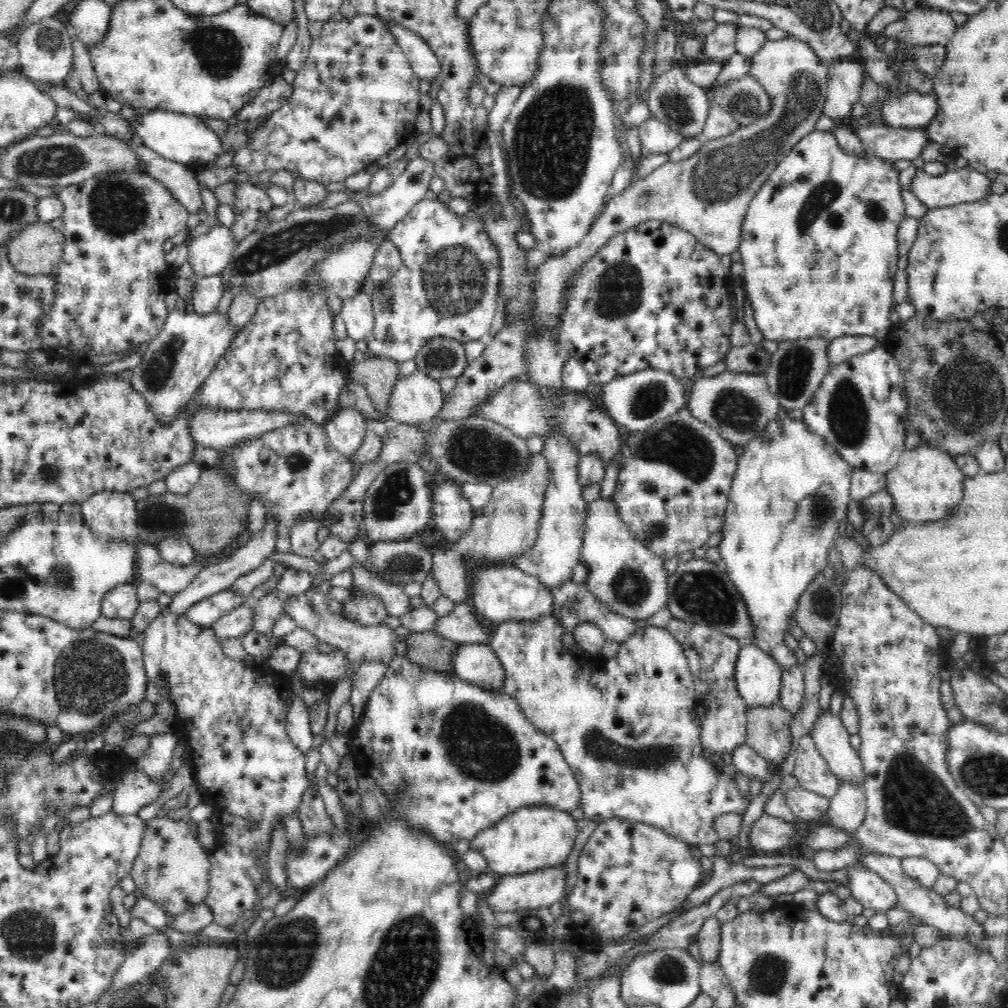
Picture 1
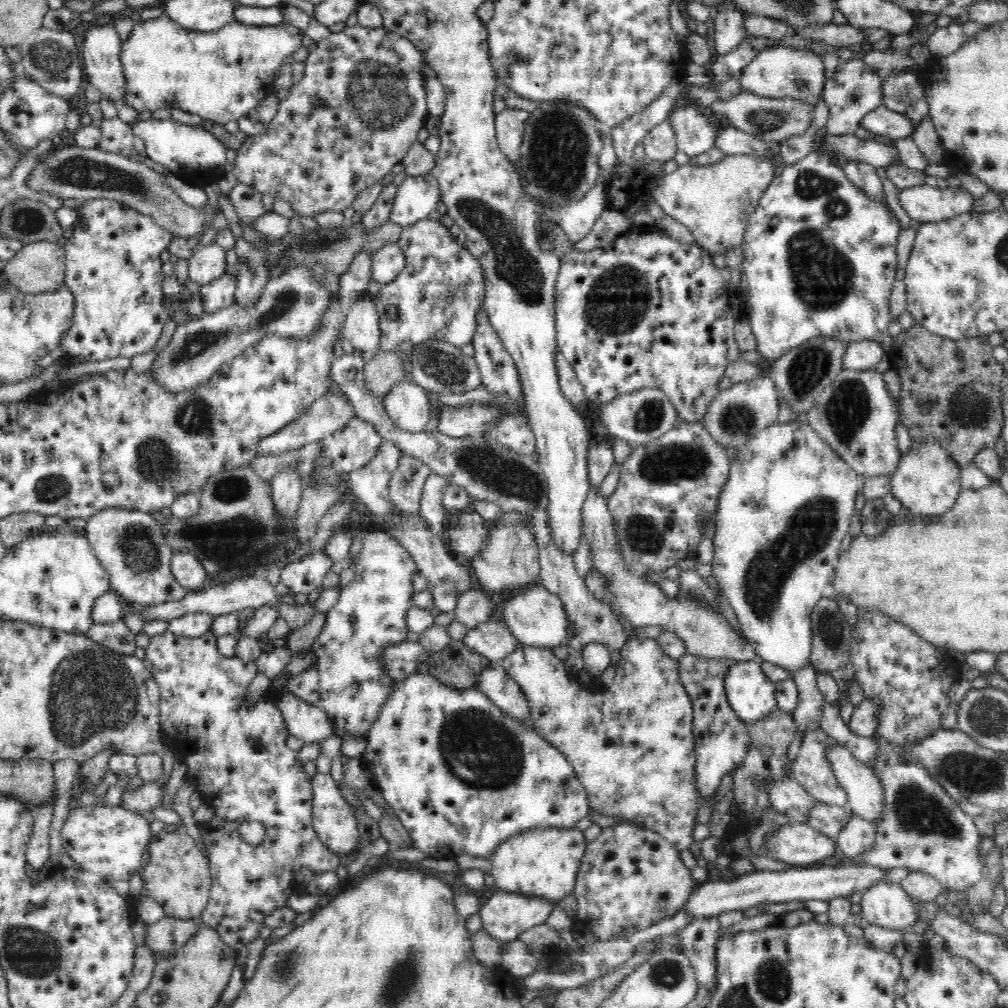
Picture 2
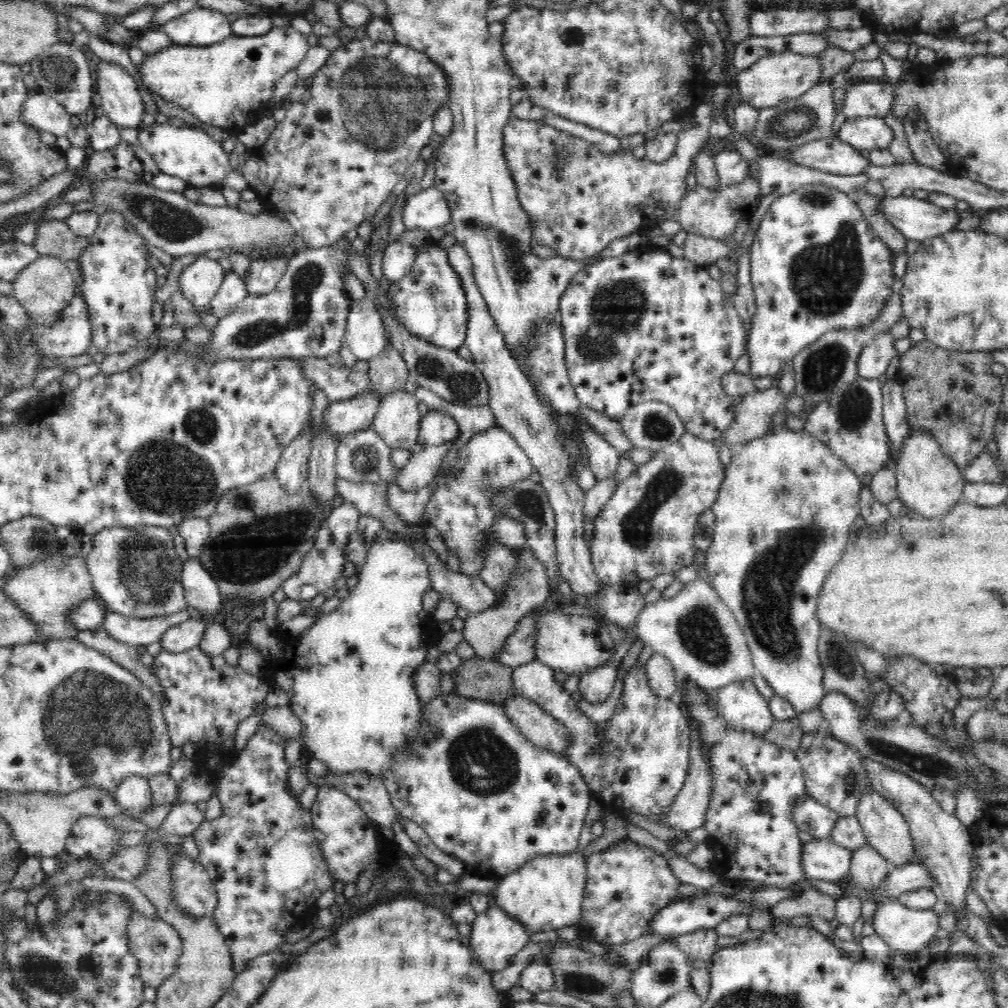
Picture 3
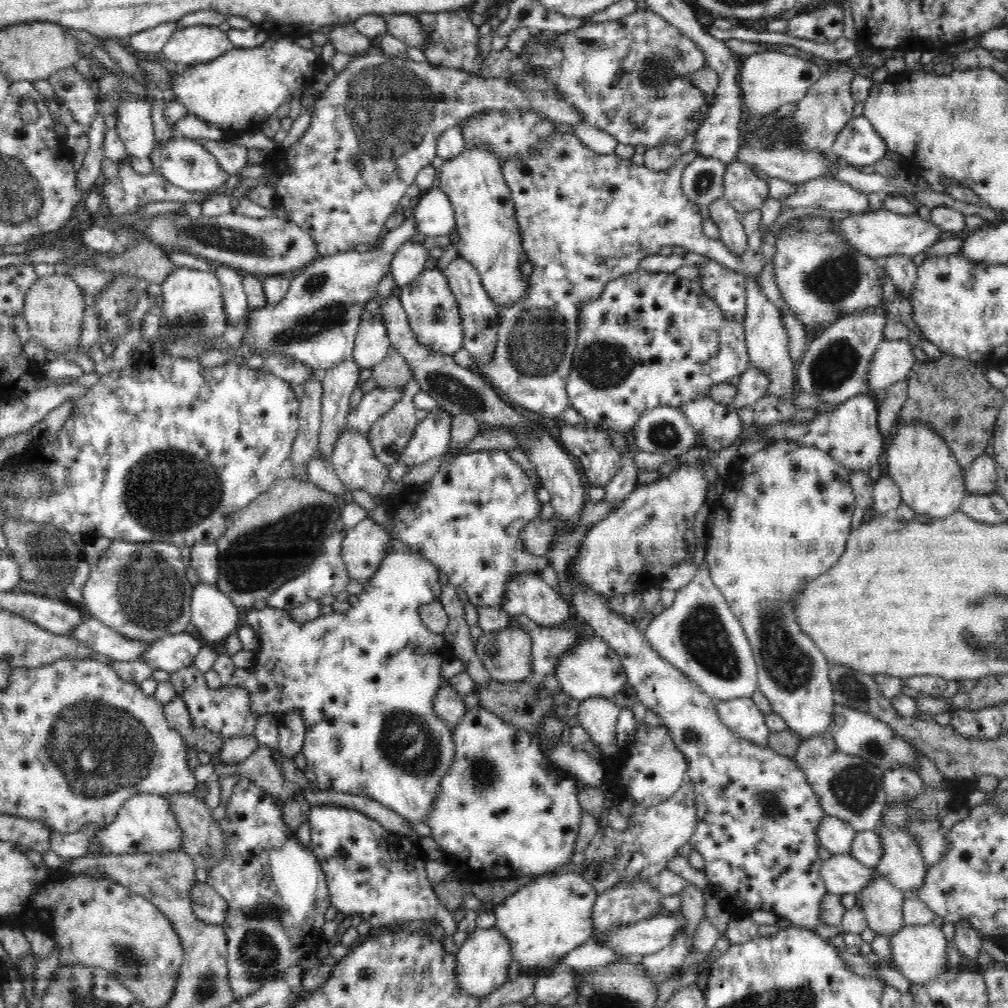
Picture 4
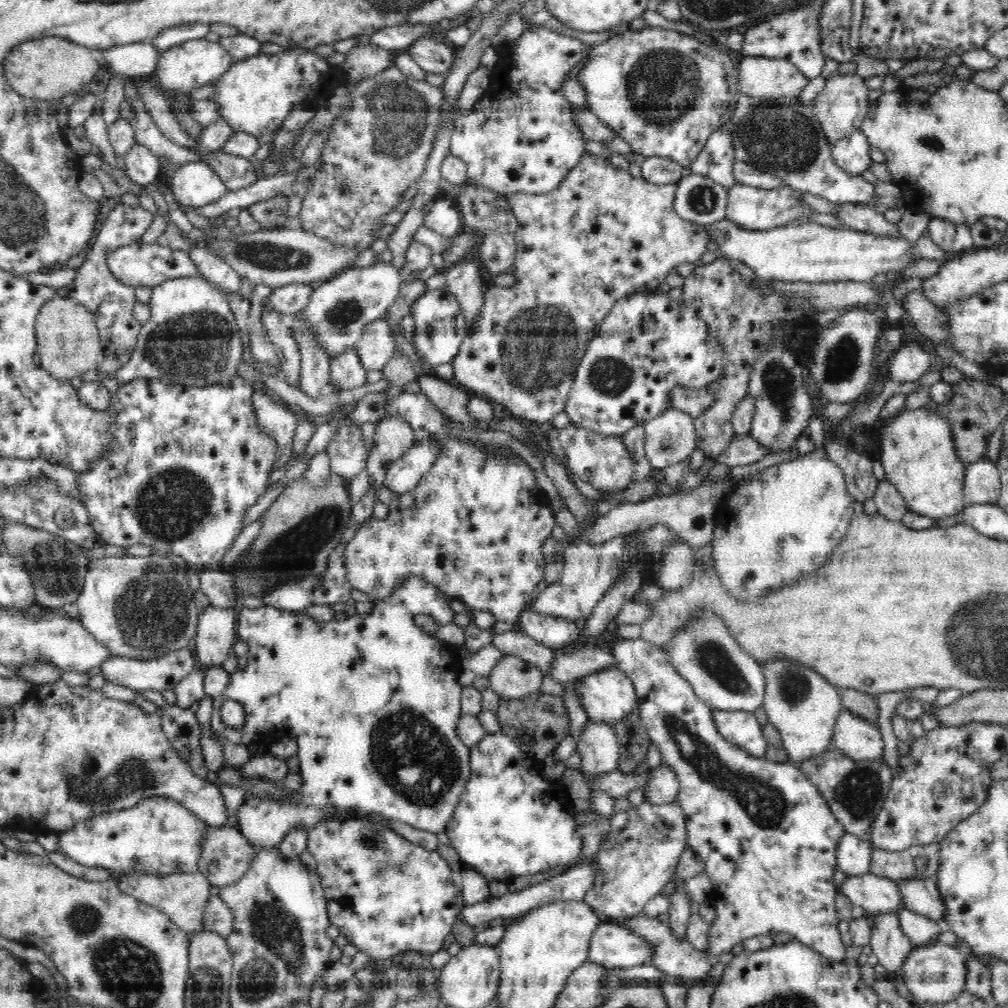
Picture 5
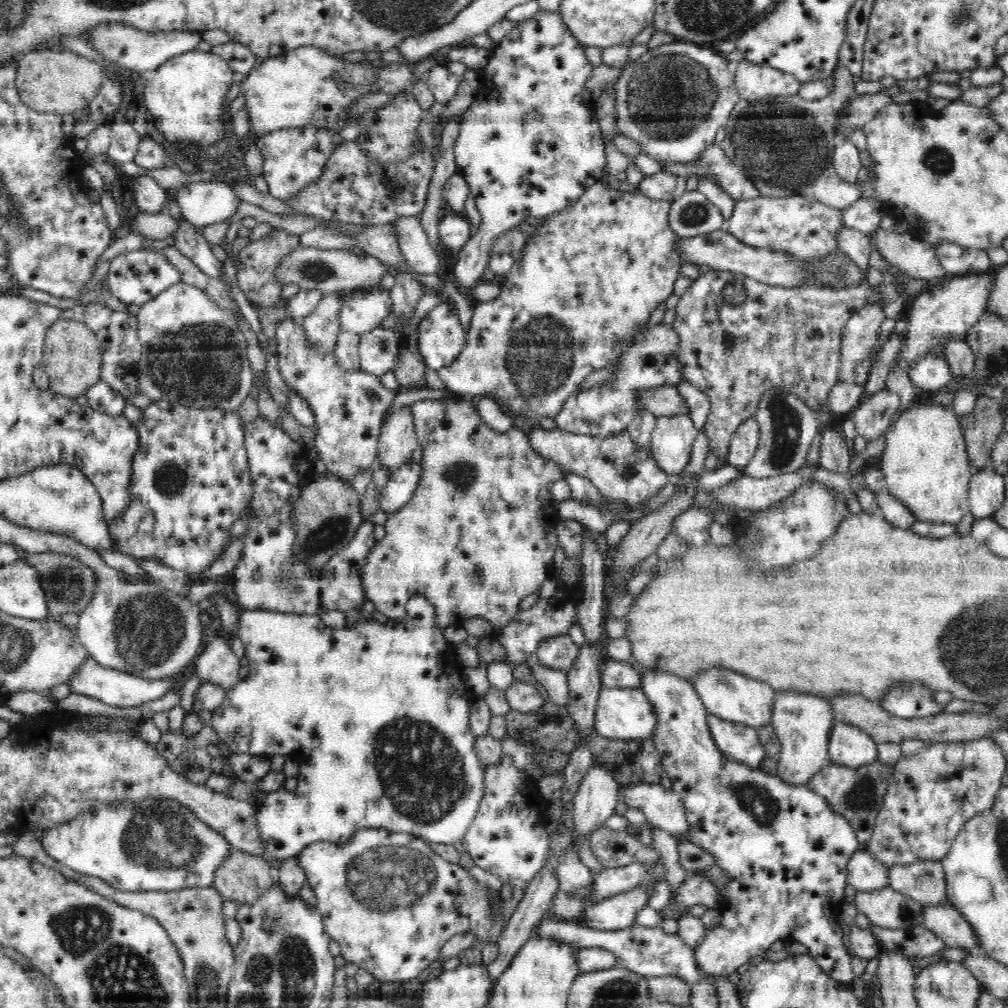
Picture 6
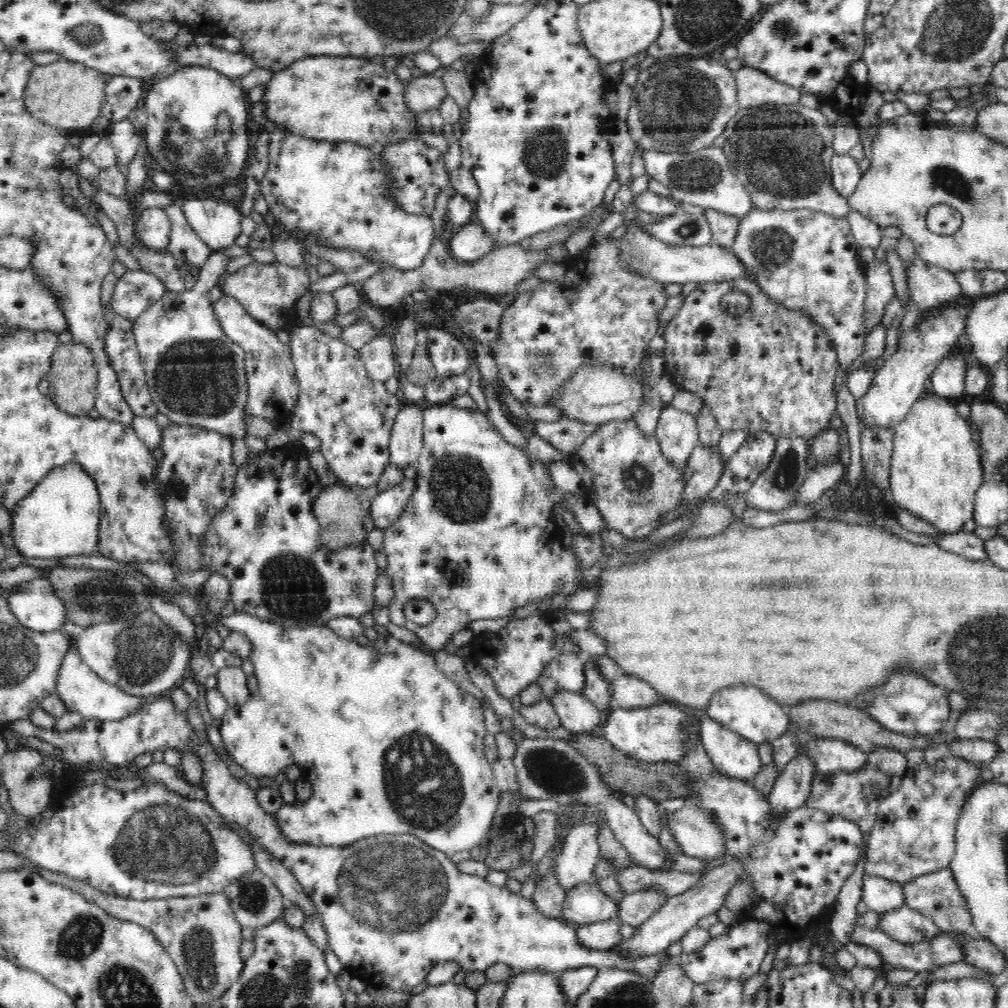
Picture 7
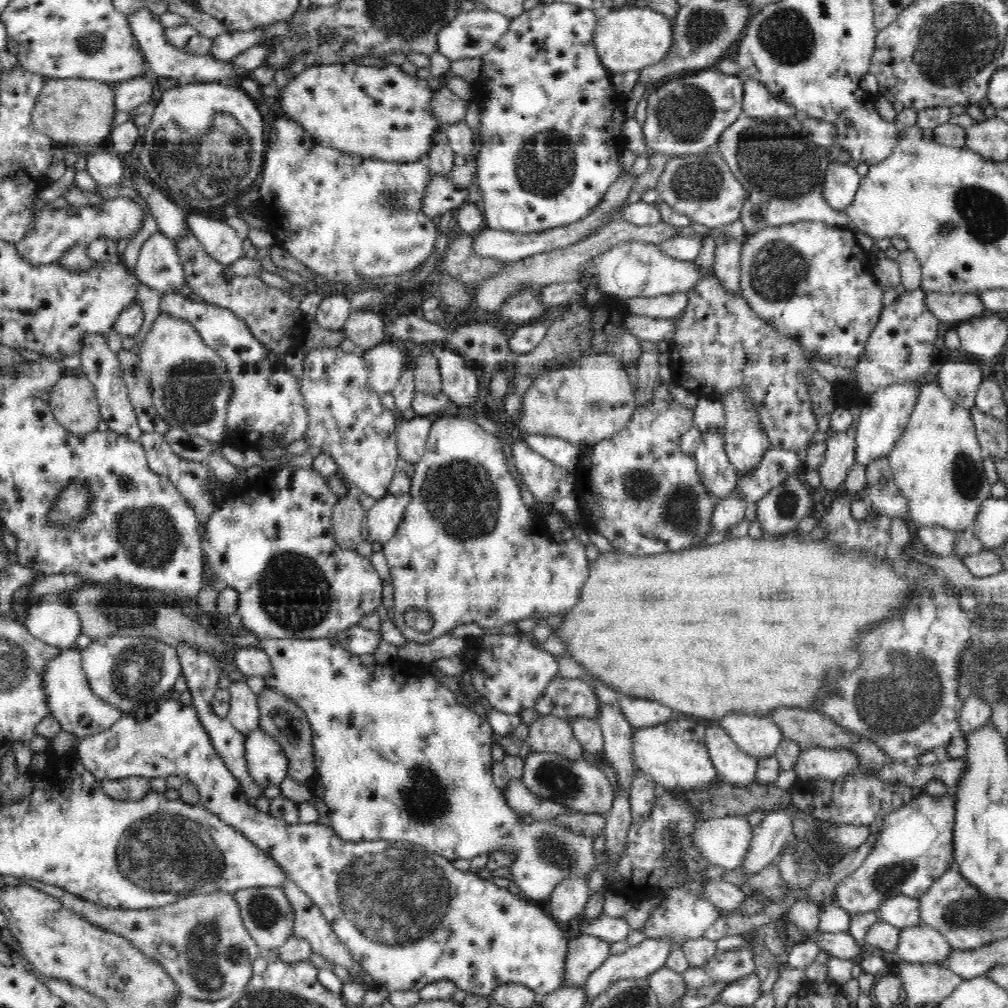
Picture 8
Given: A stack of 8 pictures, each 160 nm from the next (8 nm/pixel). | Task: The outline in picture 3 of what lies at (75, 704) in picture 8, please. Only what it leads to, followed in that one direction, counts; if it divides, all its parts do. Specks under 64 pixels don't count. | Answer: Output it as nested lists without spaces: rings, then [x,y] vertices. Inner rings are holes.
[[[192,617],[186,622],[176,624],[176,626],[168,628],[162,635],[159,640],[161,648],[172,653],[179,653],[199,646],[207,625],[208,622],[198,617]]]

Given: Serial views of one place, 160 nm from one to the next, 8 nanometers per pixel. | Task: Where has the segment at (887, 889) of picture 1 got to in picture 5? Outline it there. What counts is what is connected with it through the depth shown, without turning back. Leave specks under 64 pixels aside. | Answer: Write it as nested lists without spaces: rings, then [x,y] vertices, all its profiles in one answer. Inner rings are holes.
[[[938,940],[929,944],[913,946],[903,962],[902,984],[905,992],[909,992],[918,1003],[945,1003],[965,989],[967,976],[967,954],[971,952],[969,944],[959,940],[956,945],[946,945]]]

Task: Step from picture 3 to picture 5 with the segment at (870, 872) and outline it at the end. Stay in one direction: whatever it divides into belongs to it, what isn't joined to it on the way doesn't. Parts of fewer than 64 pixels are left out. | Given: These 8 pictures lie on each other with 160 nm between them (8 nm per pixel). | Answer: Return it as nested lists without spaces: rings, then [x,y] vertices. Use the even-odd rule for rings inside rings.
[[[896,911],[869,917],[873,925],[869,944],[878,962],[884,966],[888,979],[902,979],[904,959],[913,948],[898,918]]]

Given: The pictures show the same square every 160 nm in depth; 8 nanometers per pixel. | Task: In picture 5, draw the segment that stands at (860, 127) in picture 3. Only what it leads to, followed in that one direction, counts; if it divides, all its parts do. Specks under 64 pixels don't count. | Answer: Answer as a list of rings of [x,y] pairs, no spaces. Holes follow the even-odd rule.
[[[861,128],[835,142],[832,156],[836,164],[851,175],[861,175],[864,170],[870,169],[873,160],[879,158]]]

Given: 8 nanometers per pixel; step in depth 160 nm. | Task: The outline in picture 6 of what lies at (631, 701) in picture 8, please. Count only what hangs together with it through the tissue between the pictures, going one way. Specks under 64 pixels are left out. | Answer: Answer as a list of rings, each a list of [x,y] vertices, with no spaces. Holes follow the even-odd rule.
[[[608,659],[602,665],[601,687],[642,690],[642,675],[631,661],[618,662]]]

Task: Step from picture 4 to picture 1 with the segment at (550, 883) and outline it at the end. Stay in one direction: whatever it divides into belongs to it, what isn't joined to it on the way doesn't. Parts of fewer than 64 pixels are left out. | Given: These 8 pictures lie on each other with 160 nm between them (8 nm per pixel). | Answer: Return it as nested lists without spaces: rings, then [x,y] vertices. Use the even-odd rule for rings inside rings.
[[[527,806],[500,820],[496,826],[480,831],[470,840],[469,846],[484,855],[490,874],[498,872],[506,876],[527,873],[558,863],[565,864],[578,834],[576,826],[568,812],[561,812],[556,807]]]

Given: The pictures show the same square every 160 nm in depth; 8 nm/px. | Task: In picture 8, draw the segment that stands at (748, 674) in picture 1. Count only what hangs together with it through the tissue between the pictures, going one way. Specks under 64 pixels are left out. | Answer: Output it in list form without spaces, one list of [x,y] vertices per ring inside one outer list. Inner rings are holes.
[[[719,725],[705,727],[708,754],[721,782],[743,787],[755,782],[757,758],[740,750]]]

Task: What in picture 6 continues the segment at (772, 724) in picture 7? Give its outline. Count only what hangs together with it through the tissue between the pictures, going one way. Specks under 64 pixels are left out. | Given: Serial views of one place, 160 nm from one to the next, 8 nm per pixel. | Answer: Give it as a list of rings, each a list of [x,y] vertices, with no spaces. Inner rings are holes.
[[[710,668],[700,672],[692,685],[709,714],[730,722],[748,725],[756,730],[758,727],[771,724],[772,709],[778,693],[762,680],[748,678],[728,668]]]

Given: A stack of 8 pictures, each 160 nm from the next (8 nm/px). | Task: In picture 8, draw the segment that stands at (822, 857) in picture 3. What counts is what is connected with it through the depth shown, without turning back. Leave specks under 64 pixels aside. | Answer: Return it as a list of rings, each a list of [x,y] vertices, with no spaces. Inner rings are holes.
[[[910,925],[900,929],[895,949],[899,958],[909,963],[943,963],[950,954],[952,946],[942,933],[928,925]]]

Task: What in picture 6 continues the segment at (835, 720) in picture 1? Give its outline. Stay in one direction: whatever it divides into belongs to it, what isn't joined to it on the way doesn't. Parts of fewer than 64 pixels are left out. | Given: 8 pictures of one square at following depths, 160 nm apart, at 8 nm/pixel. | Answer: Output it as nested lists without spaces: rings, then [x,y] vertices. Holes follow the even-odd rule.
[[[938,903],[924,905],[922,910],[922,926],[939,936],[947,948],[965,948],[971,954],[979,952],[977,934],[957,907]]]

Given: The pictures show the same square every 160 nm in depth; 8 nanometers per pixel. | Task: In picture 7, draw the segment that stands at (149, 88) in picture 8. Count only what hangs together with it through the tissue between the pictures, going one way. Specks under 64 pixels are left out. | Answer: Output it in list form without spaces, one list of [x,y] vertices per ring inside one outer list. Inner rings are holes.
[[[114,75],[105,88],[106,102],[100,109],[100,117],[110,122],[120,122],[136,109],[142,98],[142,80]]]

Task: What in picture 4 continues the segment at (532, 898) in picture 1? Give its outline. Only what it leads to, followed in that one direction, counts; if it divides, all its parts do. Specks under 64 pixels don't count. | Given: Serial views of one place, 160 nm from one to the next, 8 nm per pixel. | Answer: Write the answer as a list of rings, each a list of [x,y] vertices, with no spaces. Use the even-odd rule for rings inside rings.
[[[496,926],[490,928],[476,927],[469,933],[455,955],[454,975],[456,975],[458,987],[462,987],[462,991],[466,991],[470,995],[478,995],[478,997],[484,998],[484,996],[502,986],[508,978],[508,968],[512,962],[512,947],[510,947],[508,939],[504,938],[504,935]]]

